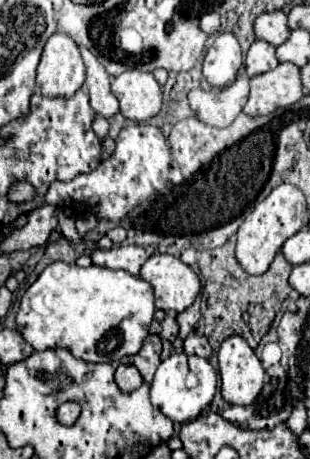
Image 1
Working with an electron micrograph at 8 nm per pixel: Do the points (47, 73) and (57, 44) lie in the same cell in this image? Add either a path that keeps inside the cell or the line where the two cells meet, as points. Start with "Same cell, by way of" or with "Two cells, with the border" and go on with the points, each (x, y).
Same cell, by way of (55, 59)

